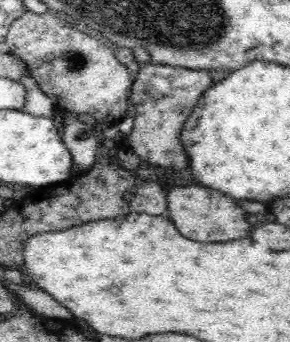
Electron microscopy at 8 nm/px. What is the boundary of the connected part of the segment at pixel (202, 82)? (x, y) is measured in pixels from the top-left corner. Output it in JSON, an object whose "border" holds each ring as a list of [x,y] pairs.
{"border":[[[149,63],[134,67],[133,79],[129,97],[135,121],[131,131],[124,135],[121,141],[125,141],[124,145],[130,146],[139,161],[146,161],[165,169],[187,169],[190,167],[190,159],[180,138],[181,129],[201,96],[214,85],[210,73]]]}

